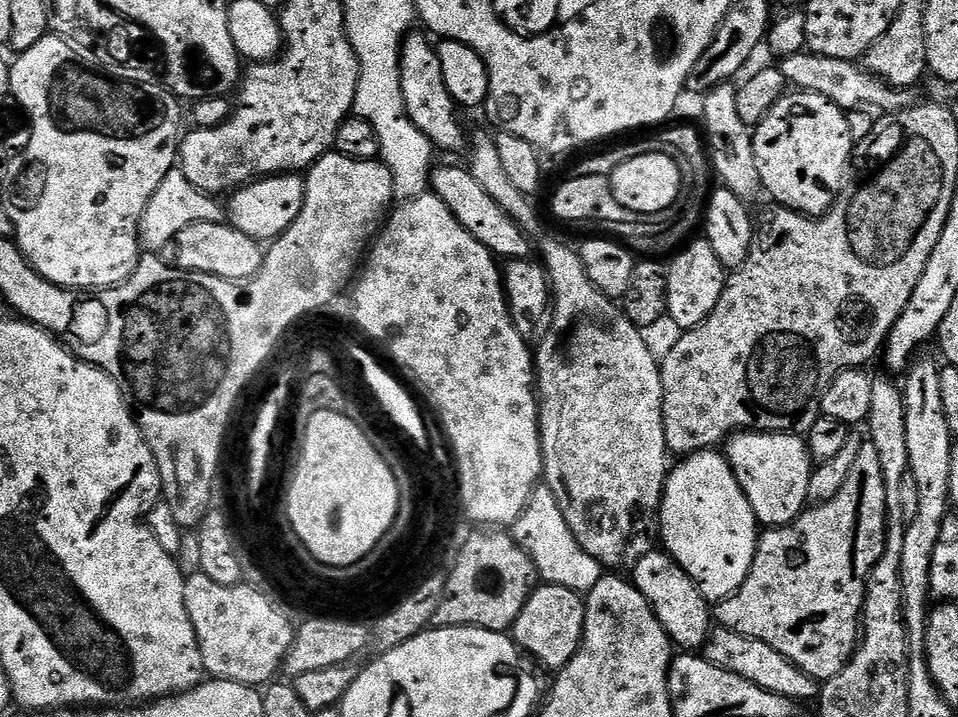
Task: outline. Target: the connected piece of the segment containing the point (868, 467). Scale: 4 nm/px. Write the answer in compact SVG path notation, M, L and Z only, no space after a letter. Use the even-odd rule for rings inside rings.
M866 442L858 450L858 459L850 470L850 478L842 490L825 504L809 506L792 524L767 529L757 539L756 557L746 582L733 596L719 601L714 620L734 634L758 638L766 646L774 646L794 666L821 682L834 678L851 659L861 638L861 612L867 590L868 575L884 553L884 532L888 529L886 482L882 474L882 458L875 446Z

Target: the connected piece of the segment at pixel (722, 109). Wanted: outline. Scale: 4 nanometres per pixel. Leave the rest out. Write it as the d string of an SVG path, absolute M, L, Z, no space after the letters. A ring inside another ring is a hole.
M729 82L714 86L703 97L704 100L704 128L706 144L710 149L711 171L715 179L733 192L739 200L752 202L756 195L761 195L758 166L754 162L754 146L752 145L753 129L738 114L737 85Z

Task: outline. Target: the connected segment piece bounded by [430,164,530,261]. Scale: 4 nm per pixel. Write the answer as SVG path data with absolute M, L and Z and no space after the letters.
M444 164L441 168L440 165L433 167L430 188L435 196L446 202L450 214L454 214L454 218L458 218L458 222L462 222L462 226L470 230L470 234L474 234L478 242L482 242L482 246L490 249L493 256L510 261L523 260L529 255L529 233L513 222L504 213L502 206L498 206L498 202L494 202L494 198L490 198L490 194L486 194L482 186L478 186L474 174L468 171L467 167L460 165L459 168L456 164Z

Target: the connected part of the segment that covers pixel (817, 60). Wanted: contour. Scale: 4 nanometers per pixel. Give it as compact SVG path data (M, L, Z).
M803 50L796 54L791 54L790 57L781 59L778 67L785 81L793 89L822 94L822 98L834 102L838 107L845 110L867 106L872 110L884 108L880 110L891 114L901 108L910 108L914 103L911 91L902 88L892 88L885 80L880 80L855 60L826 58L822 54L814 54Z

